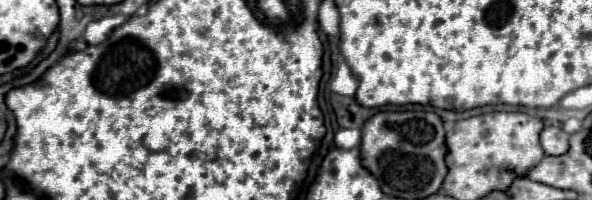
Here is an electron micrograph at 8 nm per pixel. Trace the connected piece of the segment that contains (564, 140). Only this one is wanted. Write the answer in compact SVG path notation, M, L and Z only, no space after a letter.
M545 127L539 135L539 141L547 155L563 155L569 149L569 135L559 127Z

